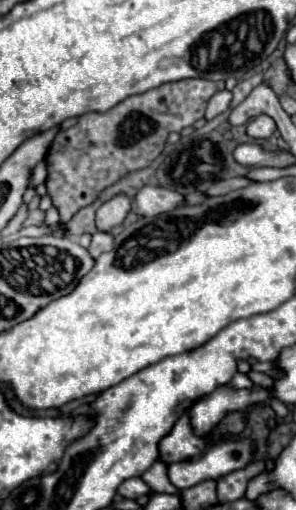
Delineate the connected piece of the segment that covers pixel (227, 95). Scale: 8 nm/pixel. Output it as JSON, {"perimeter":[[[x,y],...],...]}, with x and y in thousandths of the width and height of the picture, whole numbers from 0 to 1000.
{"perimeter":[[[743,178],[743,182],[730,182],[709,198],[703,198],[703,214],[696,214],[696,233],[709,237],[709,233],[723,233],[730,225],[743,225],[743,222],[757,222],[764,214],[770,214],[770,206],[777,206],[777,194],[784,194],[784,182],[777,178]]]}

